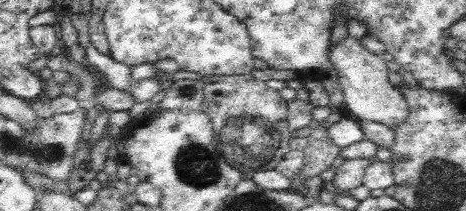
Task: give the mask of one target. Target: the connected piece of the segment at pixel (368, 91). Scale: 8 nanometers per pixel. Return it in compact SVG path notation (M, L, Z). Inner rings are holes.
M347 37L331 48L330 60L339 78L339 88L344 94L344 102L353 118L364 122L382 124L392 131L400 130L400 126L408 124L410 109L402 94L400 86L390 83L390 70L384 58L374 55L358 39Z

